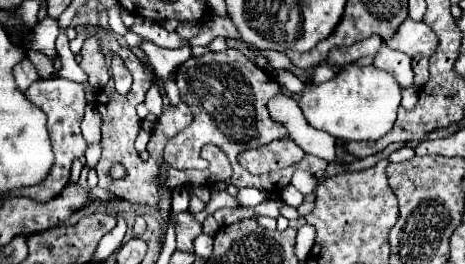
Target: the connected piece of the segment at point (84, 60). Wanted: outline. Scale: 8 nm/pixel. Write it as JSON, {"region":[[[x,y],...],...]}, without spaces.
{"region":[[[91,37],[85,39],[85,43],[83,43],[81,51],[79,51],[79,59],[81,59],[79,61],[81,69],[89,77],[89,83],[95,88],[103,88],[108,83],[110,75],[105,59],[103,59],[103,53],[99,51],[99,43],[97,43],[95,37],[93,39]]]}

